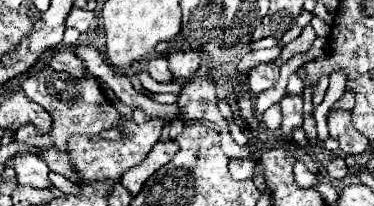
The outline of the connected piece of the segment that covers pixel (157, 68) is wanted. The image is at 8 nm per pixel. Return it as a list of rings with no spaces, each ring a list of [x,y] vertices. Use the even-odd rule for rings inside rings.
[[[154,56],[148,60],[148,66],[146,66],[148,74],[156,80],[156,82],[172,82],[172,72],[168,70],[168,60],[164,56]]]

